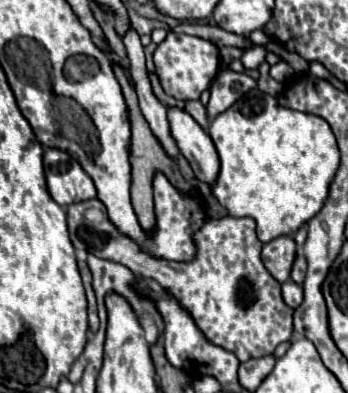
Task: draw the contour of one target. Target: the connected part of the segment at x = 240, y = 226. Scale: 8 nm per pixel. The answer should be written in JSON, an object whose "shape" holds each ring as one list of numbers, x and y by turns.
{"shape":[[88,199,82,203,68,205,68,231,72,245,76,249,84,249,100,259,108,259,114,263,120,263,128,267,134,275,142,277,154,277,178,303,182,309,190,313,194,319,196,327,204,333,204,337,234,353,240,361,248,361,252,357,264,357,274,353,276,345,282,341,288,341,292,337,292,309,284,305,280,297,280,283,266,271,262,259,260,259,260,249,262,243,256,237,256,223,250,217,224,217,216,221,206,221,196,233,194,233,194,245,196,245,196,255,190,261,166,261,160,257,152,257,150,253,144,253,142,247,132,241,128,235,118,231,118,227,108,219,106,207,100,199]]}

